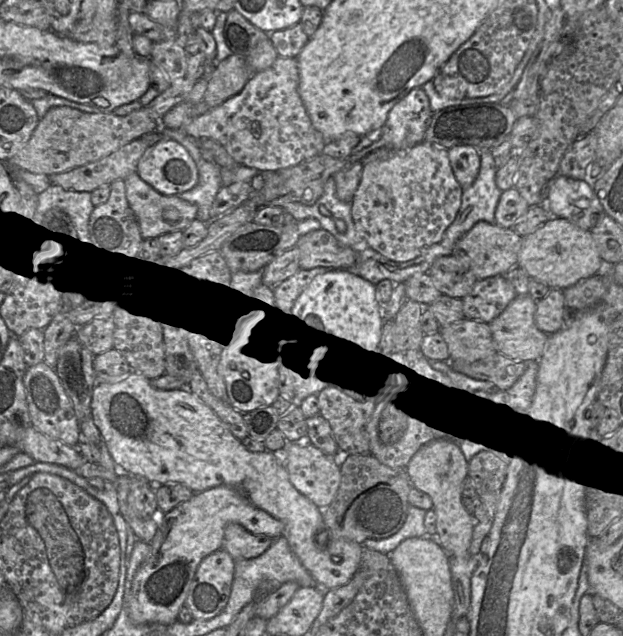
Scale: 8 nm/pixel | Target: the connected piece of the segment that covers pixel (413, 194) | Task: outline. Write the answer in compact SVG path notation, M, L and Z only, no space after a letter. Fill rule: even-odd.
M421 142L408 150L397 150L387 159L363 165L351 205L356 230L369 247L393 262L419 257L441 240L455 220L463 188L454 176L448 150Z

